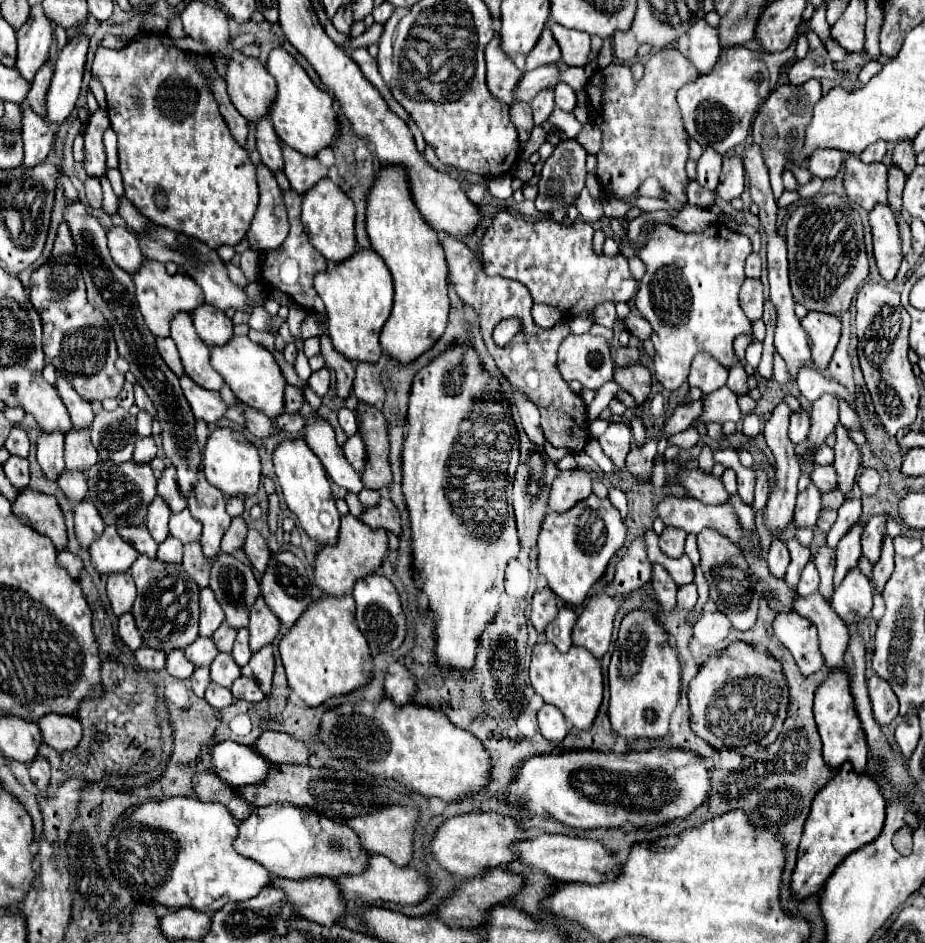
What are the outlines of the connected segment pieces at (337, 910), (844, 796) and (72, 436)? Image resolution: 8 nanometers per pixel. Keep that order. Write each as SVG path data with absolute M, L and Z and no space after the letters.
M271 879L269 887L279 887L283 895L287 895L287 901L309 921L315 923L337 923L337 919L345 913L345 901L339 893L339 887L335 887L333 879Z
M845 763L839 769L839 775L835 775L827 783L827 787L823 787L815 795L807 823L803 827L797 851L797 863L791 873L791 885L789 885L791 897L795 901L801 901L805 897L819 893L825 879L849 853L857 851L859 847L873 841L875 835L881 833L883 821L885 821L885 801L877 783L867 773L859 775L851 771L851 765Z
M71 429L65 437L65 467L69 471L87 471L95 463L99 463L99 457L89 439L89 431Z

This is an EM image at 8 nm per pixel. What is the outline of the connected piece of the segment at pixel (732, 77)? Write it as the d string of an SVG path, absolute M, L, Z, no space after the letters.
M795 41L783 53L759 53L743 45L721 53L711 73L699 75L695 81L681 87L677 103L681 107L685 131L701 145L713 147L717 153L727 151L745 143L751 123L767 95L775 89L779 79L779 67L795 55Z

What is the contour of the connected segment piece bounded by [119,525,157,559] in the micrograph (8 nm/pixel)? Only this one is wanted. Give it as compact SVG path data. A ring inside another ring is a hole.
M141 525L141 527L121 527L119 529L119 537L123 541L127 541L131 547L135 547L141 555L147 555L149 559L155 557L157 543L153 541L153 537L149 535L145 525Z

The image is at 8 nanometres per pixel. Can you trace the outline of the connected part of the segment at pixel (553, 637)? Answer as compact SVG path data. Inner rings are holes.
M561 605L559 615L545 629L547 641L551 641L559 651L565 653L573 645L571 643L571 629L575 623L577 623L577 613L569 605Z

